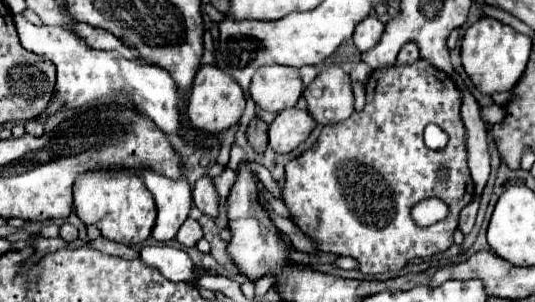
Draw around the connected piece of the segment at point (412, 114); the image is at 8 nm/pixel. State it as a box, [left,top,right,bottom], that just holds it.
[283,59,475,273]

